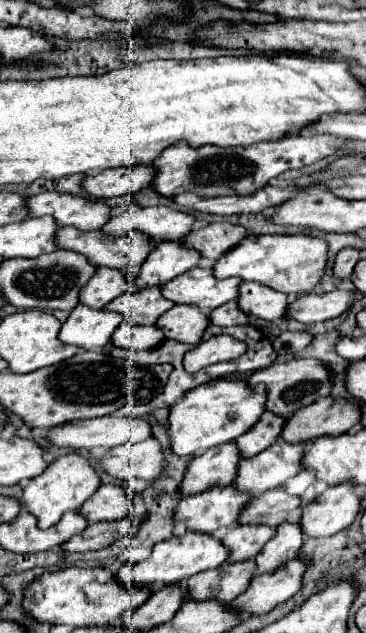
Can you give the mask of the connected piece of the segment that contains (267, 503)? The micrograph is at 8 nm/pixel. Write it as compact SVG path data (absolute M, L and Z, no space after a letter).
M283 486L277 490L269 490L261 496L255 496L251 504L243 510L239 522L257 522L257 524L269 524L279 526L287 522L295 510L301 506L301 498L289 494Z

